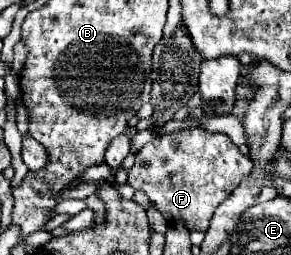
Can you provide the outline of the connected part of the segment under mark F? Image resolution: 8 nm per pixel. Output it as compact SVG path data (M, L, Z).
M192 128L148 142L128 170L128 184L142 190L168 222L184 222L188 230L206 232L216 206L232 194L246 172L252 172L250 156L244 156L226 134Z

